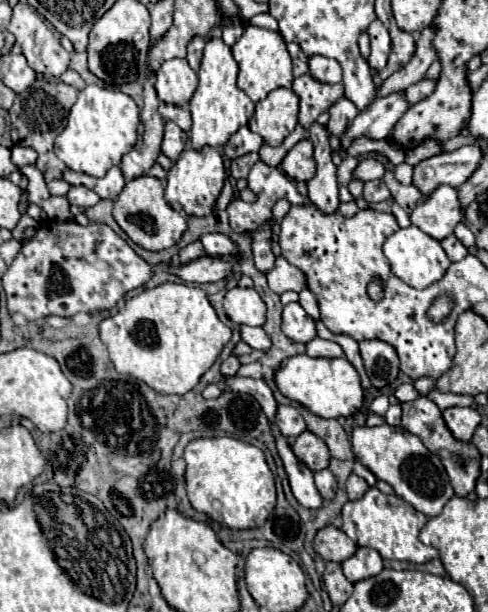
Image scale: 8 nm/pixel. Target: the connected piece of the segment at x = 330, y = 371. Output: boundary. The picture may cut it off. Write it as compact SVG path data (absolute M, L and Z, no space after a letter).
M293 355L277 369L275 383L285 397L305 405L311 413L325 419L349 417L363 407L363 387L359 373L345 357L313 359L309 355Z

